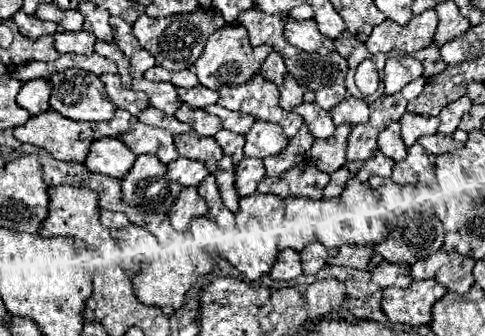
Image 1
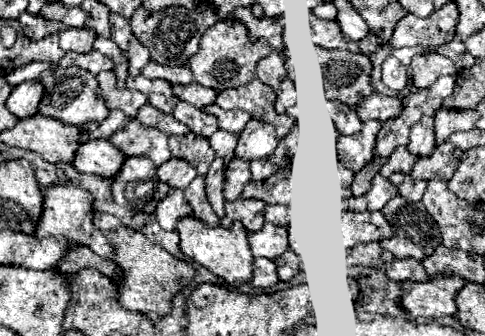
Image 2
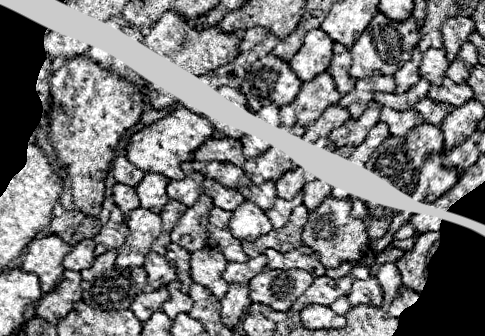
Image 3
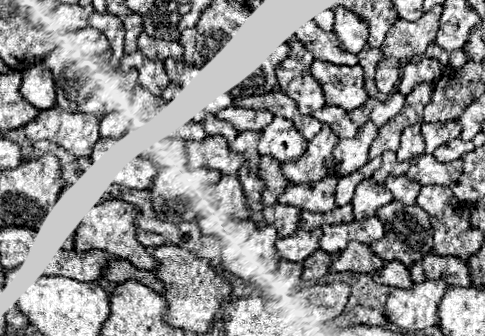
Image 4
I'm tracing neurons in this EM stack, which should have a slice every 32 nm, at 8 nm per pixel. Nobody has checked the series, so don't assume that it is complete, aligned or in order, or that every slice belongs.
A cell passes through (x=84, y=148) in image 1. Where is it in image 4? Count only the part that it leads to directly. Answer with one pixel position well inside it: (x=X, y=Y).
(x=78, y=134)

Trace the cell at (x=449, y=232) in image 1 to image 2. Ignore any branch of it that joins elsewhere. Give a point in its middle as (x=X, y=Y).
(x=464, y=228)

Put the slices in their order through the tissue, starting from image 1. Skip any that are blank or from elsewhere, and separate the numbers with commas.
1, 2, 3, 4

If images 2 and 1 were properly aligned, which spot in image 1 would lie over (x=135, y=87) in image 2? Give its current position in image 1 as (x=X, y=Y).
(x=139, y=88)

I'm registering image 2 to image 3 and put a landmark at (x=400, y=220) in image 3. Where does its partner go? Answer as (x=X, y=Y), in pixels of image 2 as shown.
(x=190, y=2)

